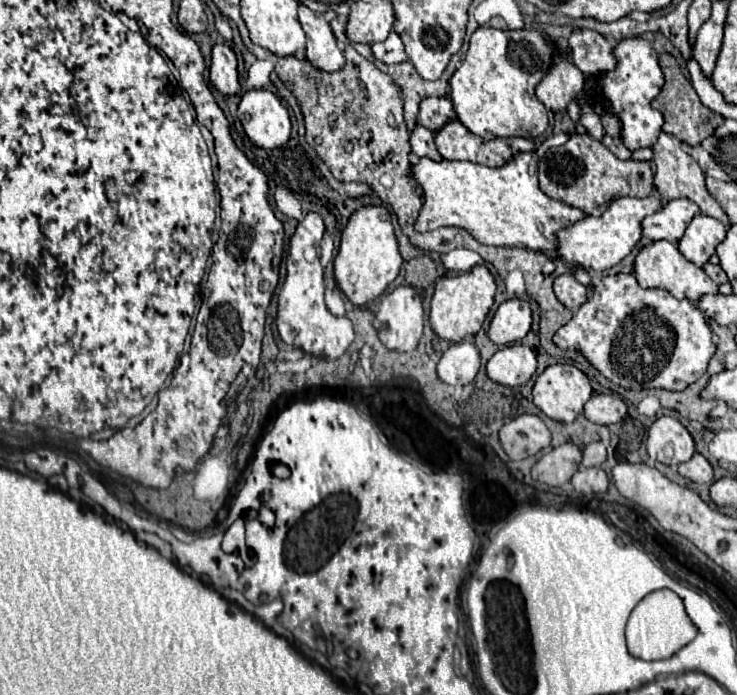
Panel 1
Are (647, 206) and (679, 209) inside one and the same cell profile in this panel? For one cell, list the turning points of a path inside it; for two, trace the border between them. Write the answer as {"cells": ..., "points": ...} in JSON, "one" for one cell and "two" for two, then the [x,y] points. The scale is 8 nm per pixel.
{"cells":"two","points":[[643,222],[643,220],[646,219],[647,216],[652,216],[659,212],[659,210],[663,208],[664,202]]}

